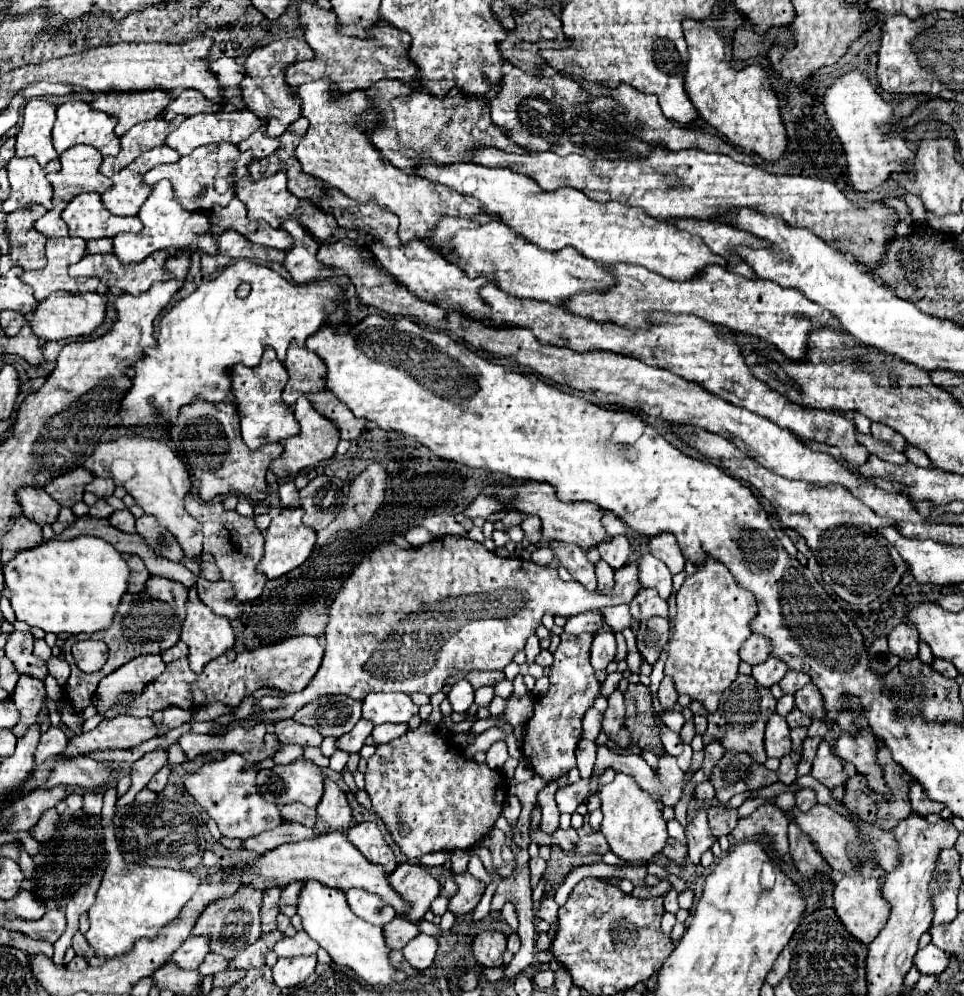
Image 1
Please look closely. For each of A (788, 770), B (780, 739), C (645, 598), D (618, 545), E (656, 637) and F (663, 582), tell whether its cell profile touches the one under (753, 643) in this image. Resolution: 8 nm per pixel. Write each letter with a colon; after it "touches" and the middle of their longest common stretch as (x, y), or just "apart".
A: apart
B: apart
C: apart
D: apart
E: apart
F: apart

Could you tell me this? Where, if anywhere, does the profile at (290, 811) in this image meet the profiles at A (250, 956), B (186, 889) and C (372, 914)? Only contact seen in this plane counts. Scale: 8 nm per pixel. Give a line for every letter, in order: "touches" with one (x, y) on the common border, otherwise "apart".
A: apart
B: apart
C: apart

